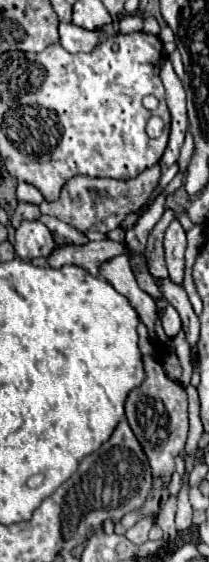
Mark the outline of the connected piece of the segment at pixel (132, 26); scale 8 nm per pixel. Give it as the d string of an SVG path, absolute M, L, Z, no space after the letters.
M126 16L120 20L114 20L112 26L116 30L116 34L132 34L132 32L140 32L143 29L142 16Z

